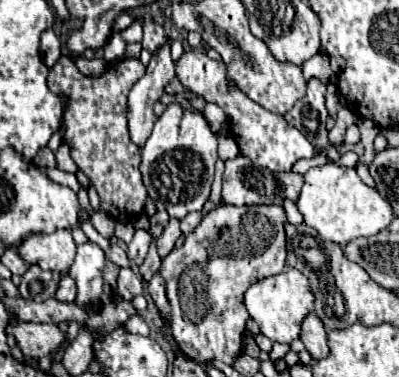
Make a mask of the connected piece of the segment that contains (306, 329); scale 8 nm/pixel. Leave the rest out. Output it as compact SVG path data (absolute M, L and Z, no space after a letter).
M310 312L310 314L302 320L300 340L304 342L304 346L306 346L306 350L310 352L312 358L316 358L316 360L326 358L326 354L328 354L326 330L324 330L322 320L320 320L314 312Z

